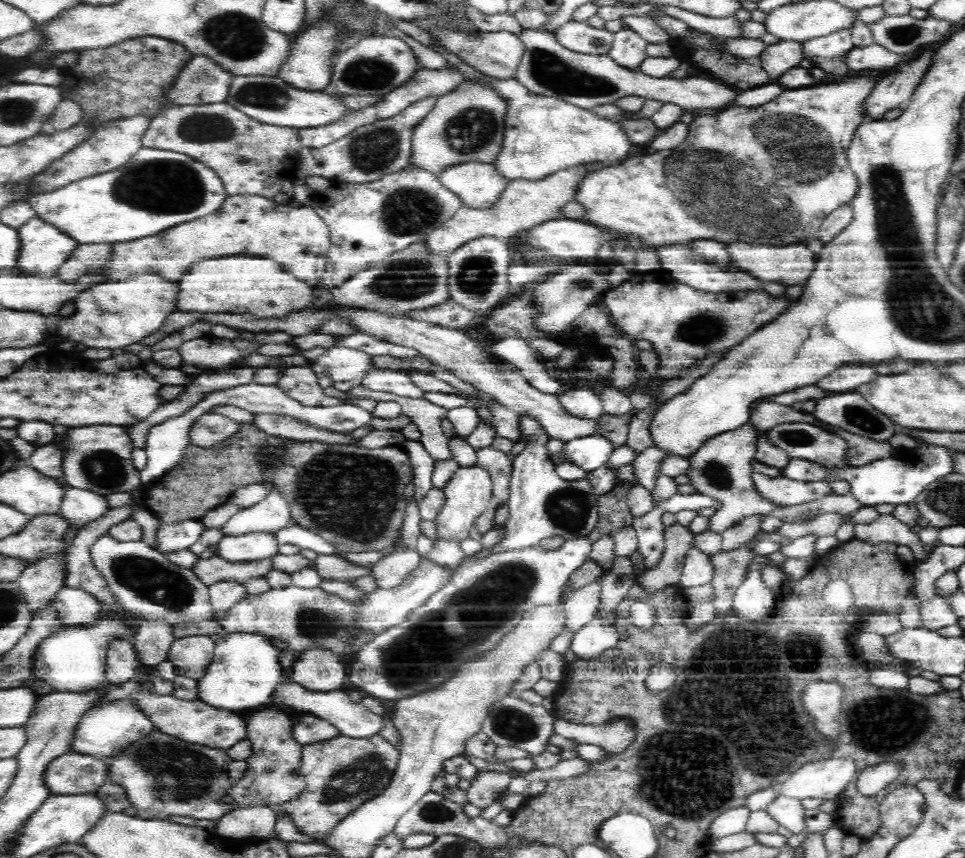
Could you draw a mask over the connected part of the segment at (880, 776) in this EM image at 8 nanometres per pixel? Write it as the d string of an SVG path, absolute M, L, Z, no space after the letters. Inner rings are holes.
M876 764L865 768L857 775L856 788L862 796L874 796L892 783L894 778L898 778L900 764Z

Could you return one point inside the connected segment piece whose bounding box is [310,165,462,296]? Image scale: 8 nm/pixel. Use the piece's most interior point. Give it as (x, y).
(367, 222)

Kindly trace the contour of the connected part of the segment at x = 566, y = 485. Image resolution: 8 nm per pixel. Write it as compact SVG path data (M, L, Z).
M520 415L522 435L520 442L526 443L526 448L513 458L513 470L510 480L510 495L508 508L510 511L507 520L507 531L505 537L491 549L483 552L485 556L490 556L494 552L506 552L512 548L528 548L528 546L541 543L544 538L563 538L571 540L574 537L590 536L590 532L598 524L598 508L601 496L596 493L594 485L590 483L588 477L582 477L578 480L566 480L560 477L556 472L554 462L549 459L548 449L545 444L550 437L546 435L546 430L540 427L540 424L534 417Z

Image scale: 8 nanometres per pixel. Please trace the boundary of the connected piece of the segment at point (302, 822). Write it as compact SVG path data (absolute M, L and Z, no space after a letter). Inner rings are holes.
M338 735L328 742L307 744L302 748L302 766L298 773L306 781L306 790L288 802L280 803L278 814L289 814L299 833L322 842L336 824L360 804L378 796L394 772L400 751L382 735L364 738Z

